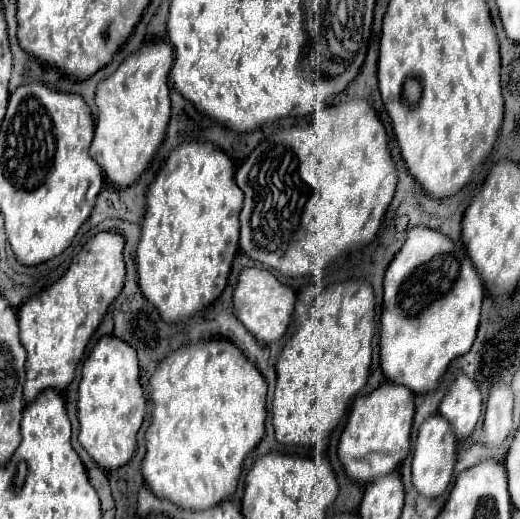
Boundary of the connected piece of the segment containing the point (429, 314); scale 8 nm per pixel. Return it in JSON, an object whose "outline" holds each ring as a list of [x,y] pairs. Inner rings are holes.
{"outline":[[[418,226],[408,230],[402,250],[394,256],[384,276],[384,310],[380,318],[380,366],[384,376],[394,384],[408,386],[414,394],[434,392],[450,362],[472,348],[482,300],[482,280],[460,244],[454,244],[450,238],[430,228]]]}

